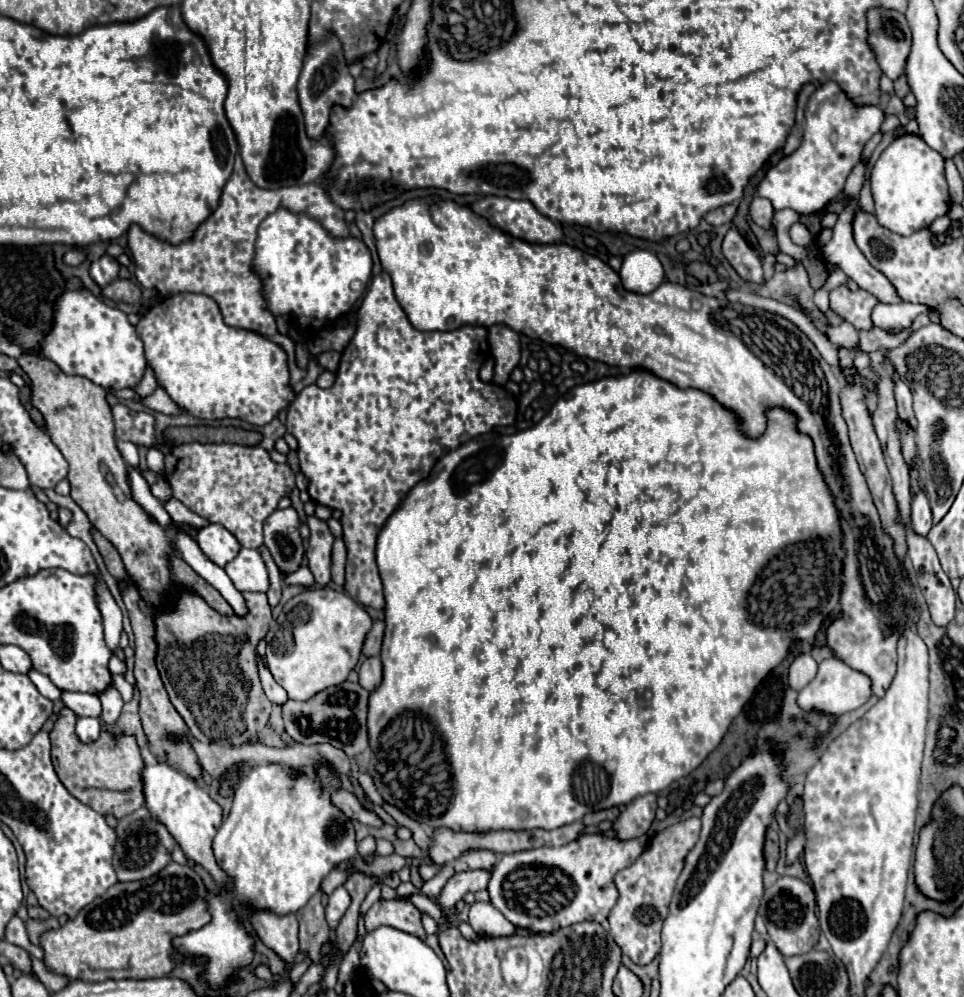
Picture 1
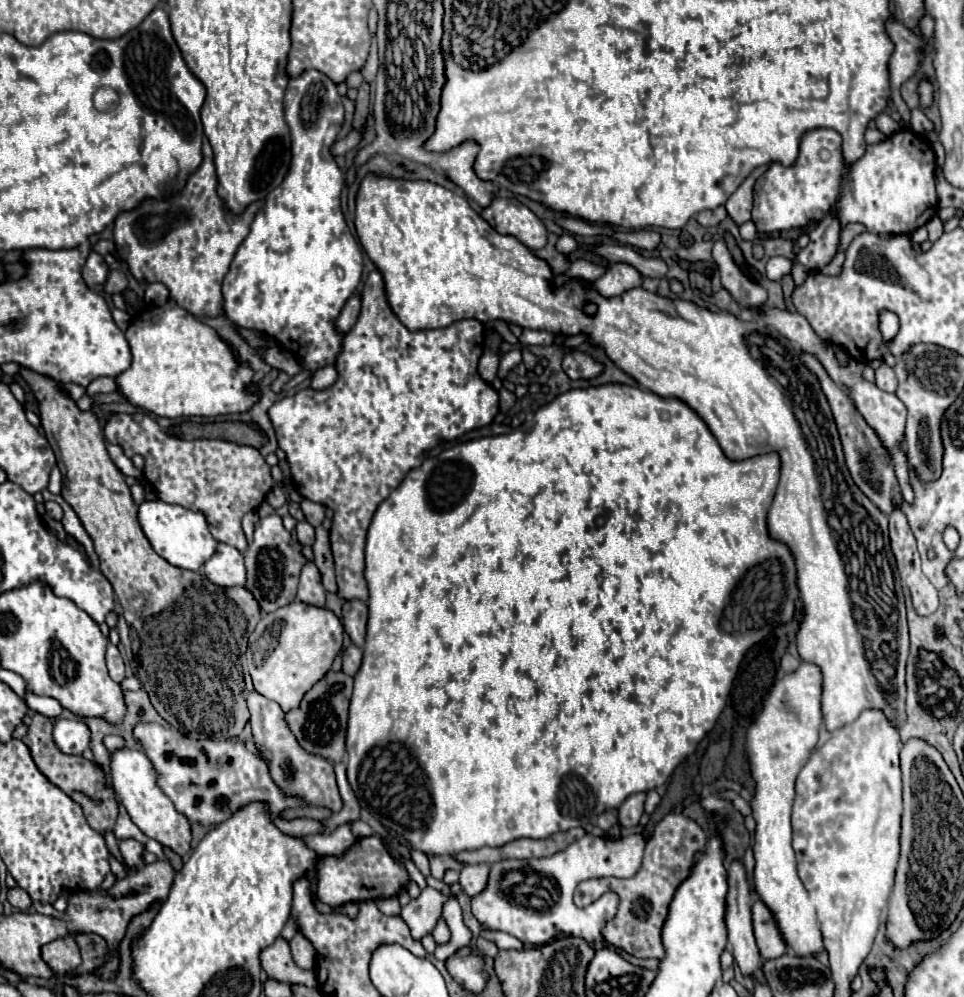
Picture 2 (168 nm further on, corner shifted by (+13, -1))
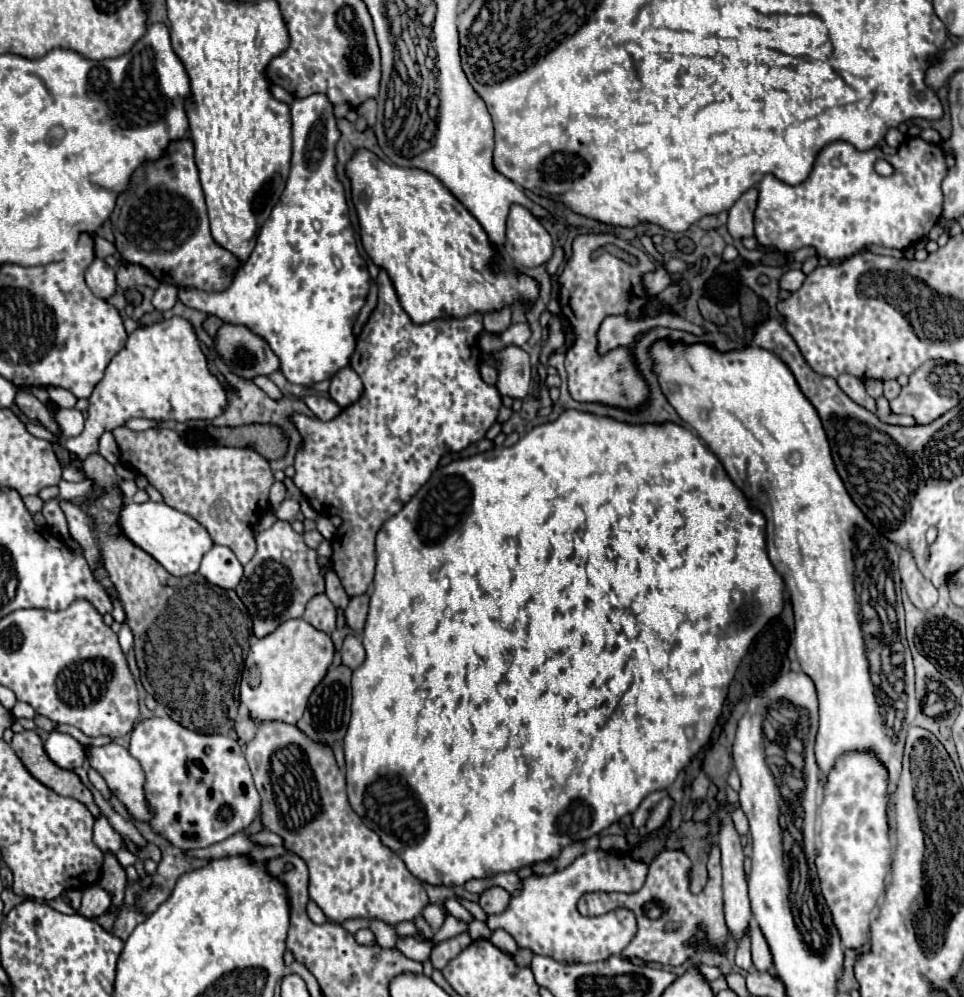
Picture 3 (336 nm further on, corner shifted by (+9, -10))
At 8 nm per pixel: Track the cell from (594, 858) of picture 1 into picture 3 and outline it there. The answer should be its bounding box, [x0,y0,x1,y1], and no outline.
[487,850,647,962]

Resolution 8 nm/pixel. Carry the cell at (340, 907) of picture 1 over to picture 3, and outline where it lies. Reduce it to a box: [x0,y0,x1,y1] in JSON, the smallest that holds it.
[245,722,429,924]

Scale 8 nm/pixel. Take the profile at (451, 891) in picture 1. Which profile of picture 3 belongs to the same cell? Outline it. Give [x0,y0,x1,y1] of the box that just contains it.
[397,936,433,962]

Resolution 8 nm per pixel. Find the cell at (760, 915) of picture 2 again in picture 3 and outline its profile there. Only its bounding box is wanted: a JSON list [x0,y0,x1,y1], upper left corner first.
[751,924,773,972]

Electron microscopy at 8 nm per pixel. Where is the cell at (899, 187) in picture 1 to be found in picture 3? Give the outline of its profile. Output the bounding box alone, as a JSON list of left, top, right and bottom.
[755,138,947,260]

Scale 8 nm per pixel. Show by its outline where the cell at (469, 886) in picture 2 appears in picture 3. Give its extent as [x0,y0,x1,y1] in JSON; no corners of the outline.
[479,886,509,914]

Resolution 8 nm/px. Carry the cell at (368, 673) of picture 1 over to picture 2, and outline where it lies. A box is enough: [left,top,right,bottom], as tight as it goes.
[343,643,363,675]

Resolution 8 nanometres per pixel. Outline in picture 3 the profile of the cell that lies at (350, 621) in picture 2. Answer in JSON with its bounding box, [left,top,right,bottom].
[345,594,369,634]

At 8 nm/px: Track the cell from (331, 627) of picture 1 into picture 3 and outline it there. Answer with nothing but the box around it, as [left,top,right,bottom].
[241,618,335,724]

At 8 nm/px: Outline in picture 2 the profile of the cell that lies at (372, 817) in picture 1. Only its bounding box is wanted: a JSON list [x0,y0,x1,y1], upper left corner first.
[133,721,305,827]

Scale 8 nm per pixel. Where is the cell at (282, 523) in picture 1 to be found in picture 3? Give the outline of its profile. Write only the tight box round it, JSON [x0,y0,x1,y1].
[235,520,325,638]

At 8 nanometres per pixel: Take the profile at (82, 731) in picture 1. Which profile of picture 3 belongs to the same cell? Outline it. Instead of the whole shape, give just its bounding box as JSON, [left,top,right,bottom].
[45,732,85,770]

